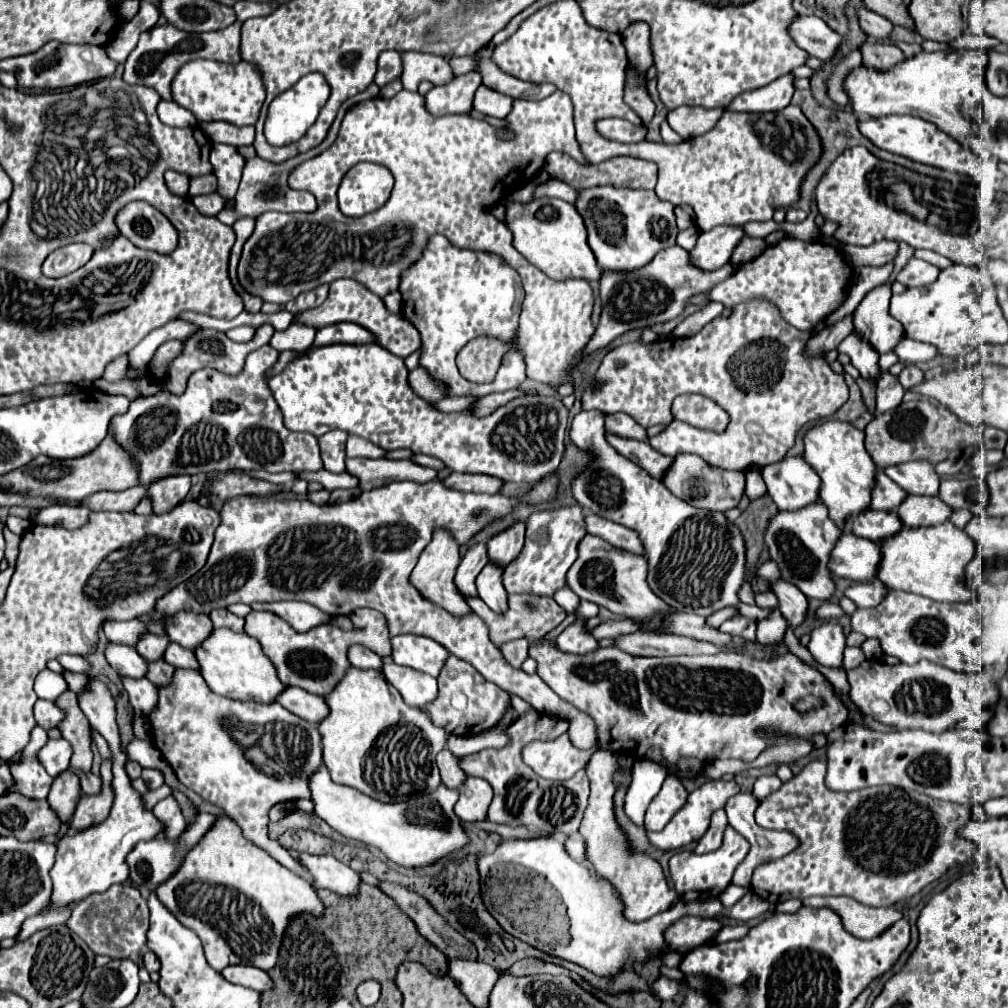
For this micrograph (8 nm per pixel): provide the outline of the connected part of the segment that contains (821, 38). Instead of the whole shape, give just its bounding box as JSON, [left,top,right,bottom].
[792,16,844,60]

